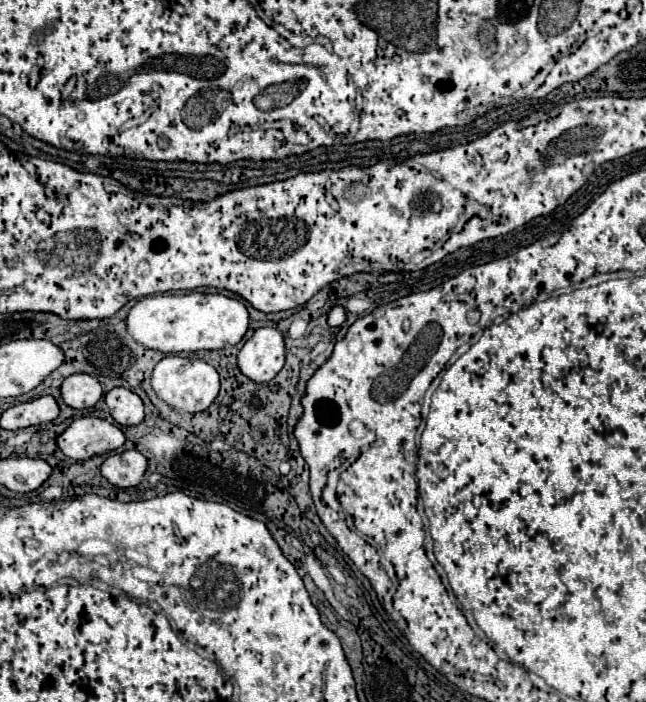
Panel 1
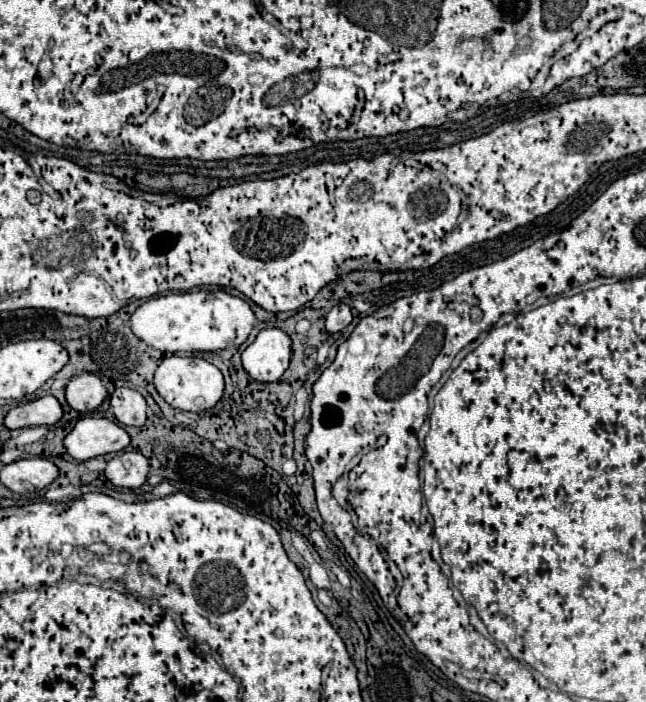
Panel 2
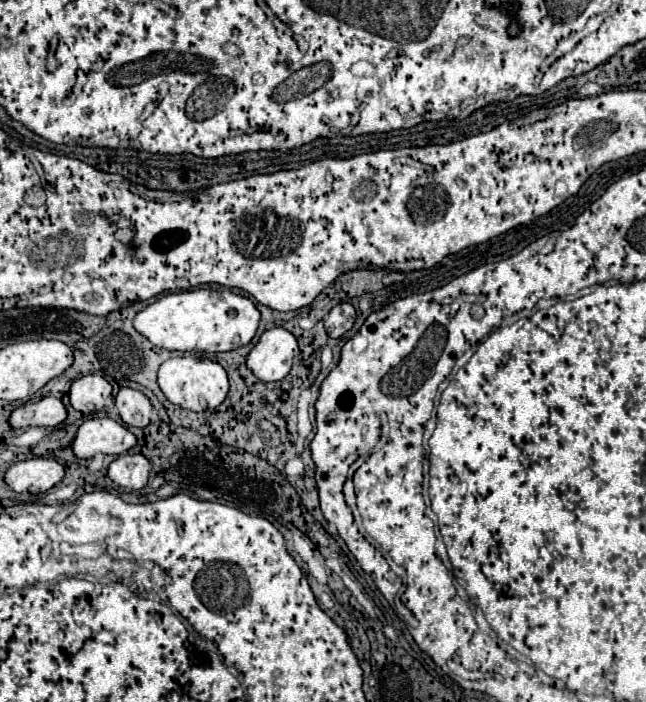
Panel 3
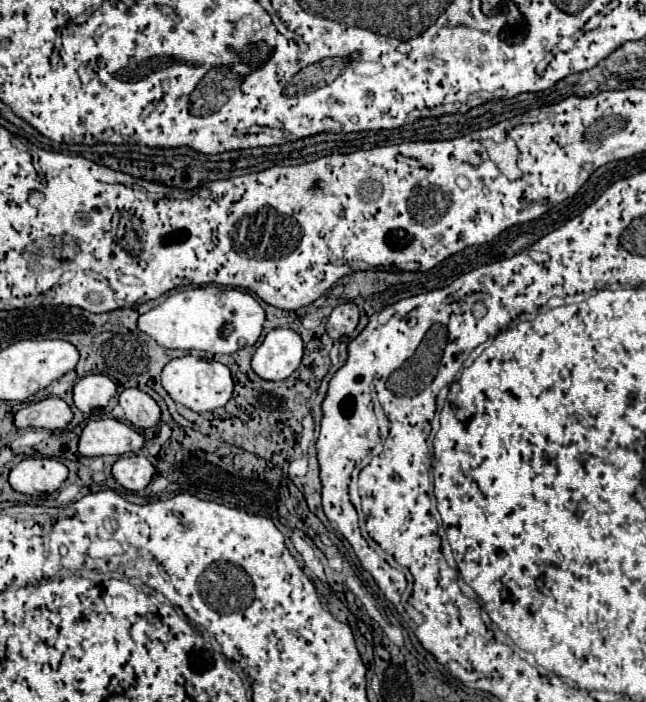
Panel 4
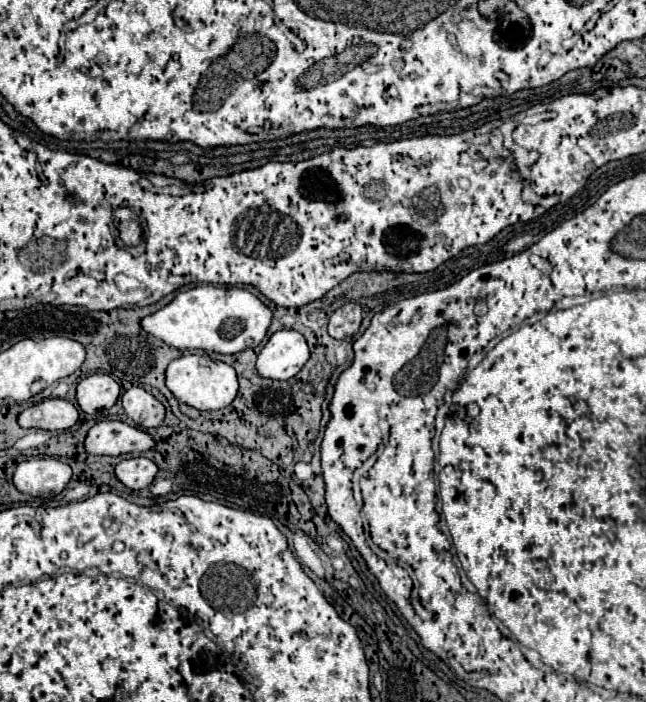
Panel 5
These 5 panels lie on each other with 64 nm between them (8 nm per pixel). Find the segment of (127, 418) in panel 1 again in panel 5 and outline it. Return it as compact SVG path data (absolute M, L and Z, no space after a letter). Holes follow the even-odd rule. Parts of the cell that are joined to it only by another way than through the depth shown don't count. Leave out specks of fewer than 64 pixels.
M130 388L122 394L122 406L126 414L144 428L156 428L164 422L166 408L160 400L156 400L150 392L144 388Z

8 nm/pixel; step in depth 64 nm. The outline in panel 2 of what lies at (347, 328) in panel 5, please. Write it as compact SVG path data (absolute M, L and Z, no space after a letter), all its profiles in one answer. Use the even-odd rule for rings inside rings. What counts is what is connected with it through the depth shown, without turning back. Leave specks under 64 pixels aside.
M340 302L340 304L336 304L336 306L328 312L328 316L326 316L326 330L328 330L328 334L338 334L338 332L342 332L350 322L352 322L352 308L350 308L348 304Z

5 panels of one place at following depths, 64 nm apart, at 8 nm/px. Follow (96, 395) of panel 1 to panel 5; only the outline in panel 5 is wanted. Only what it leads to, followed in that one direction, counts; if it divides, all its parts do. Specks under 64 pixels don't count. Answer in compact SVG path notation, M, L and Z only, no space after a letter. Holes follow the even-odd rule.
M102 372L86 376L80 380L76 390L76 400L86 414L96 414L100 410L110 410L120 398L120 384Z

